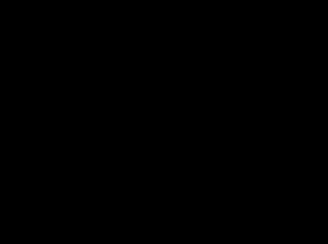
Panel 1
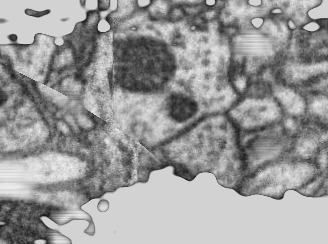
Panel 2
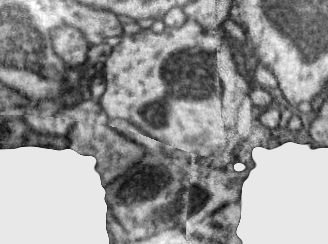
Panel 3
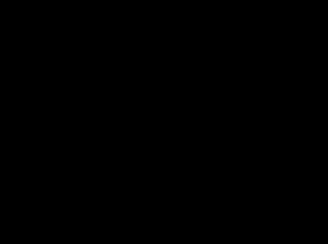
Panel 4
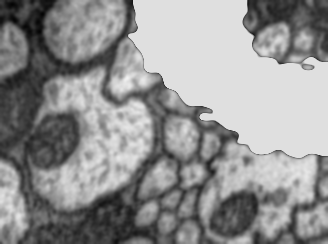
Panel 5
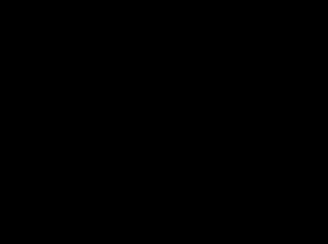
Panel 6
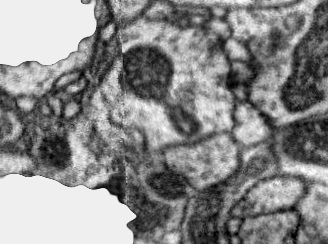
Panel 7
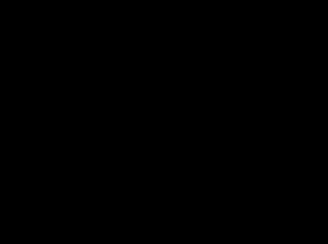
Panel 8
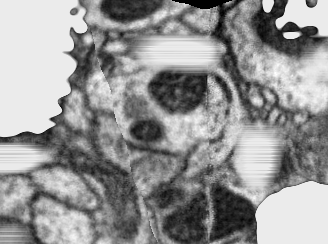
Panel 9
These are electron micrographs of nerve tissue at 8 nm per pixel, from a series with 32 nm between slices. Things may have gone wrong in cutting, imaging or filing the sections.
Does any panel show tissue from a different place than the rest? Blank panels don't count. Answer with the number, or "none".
5

